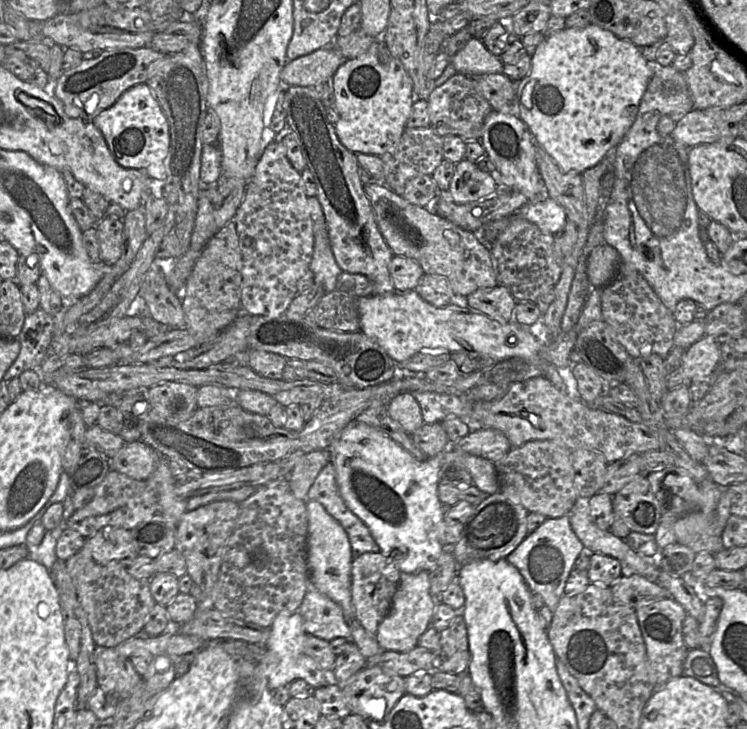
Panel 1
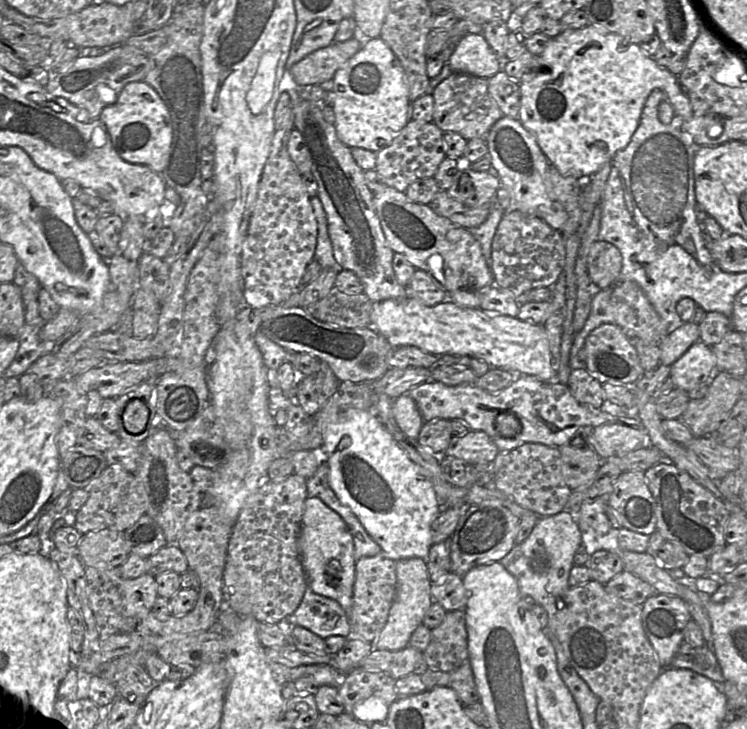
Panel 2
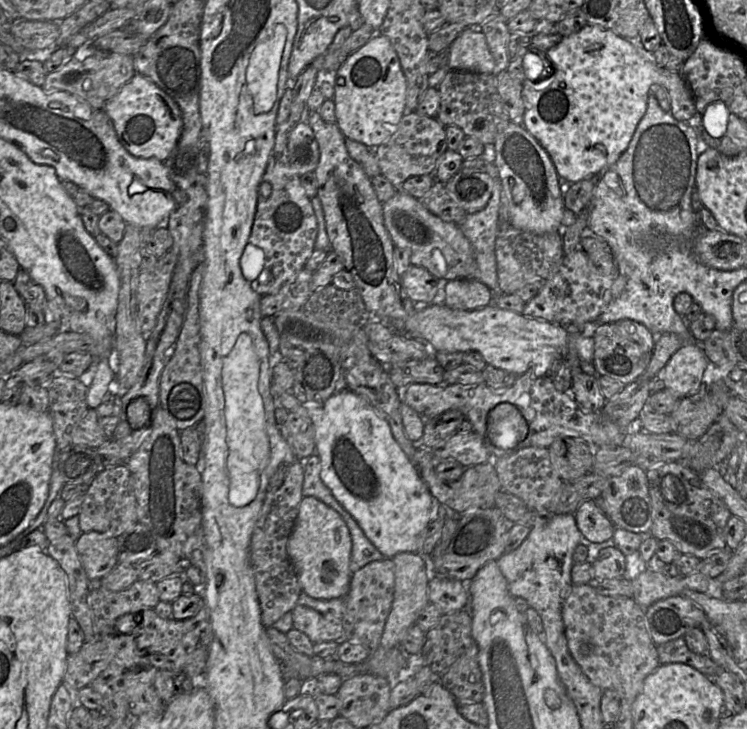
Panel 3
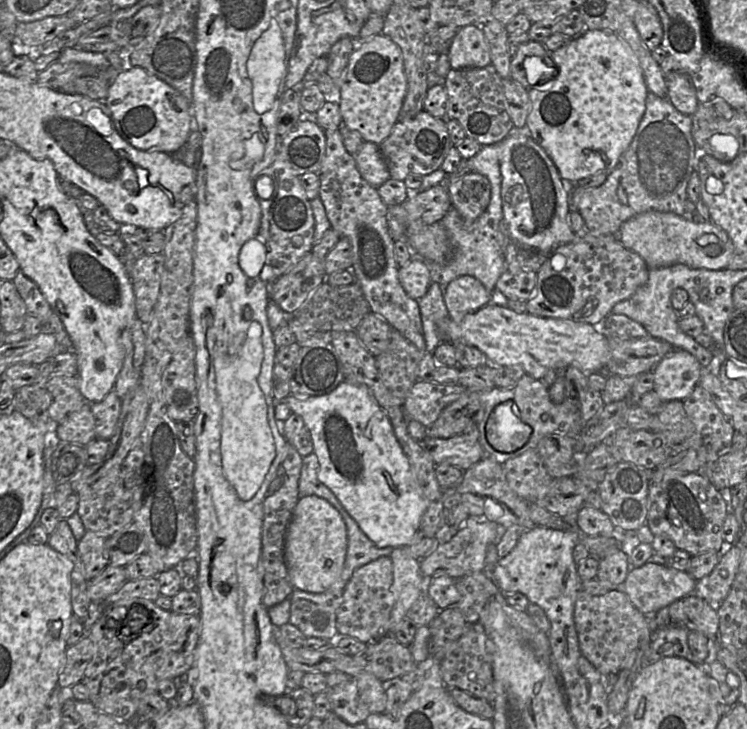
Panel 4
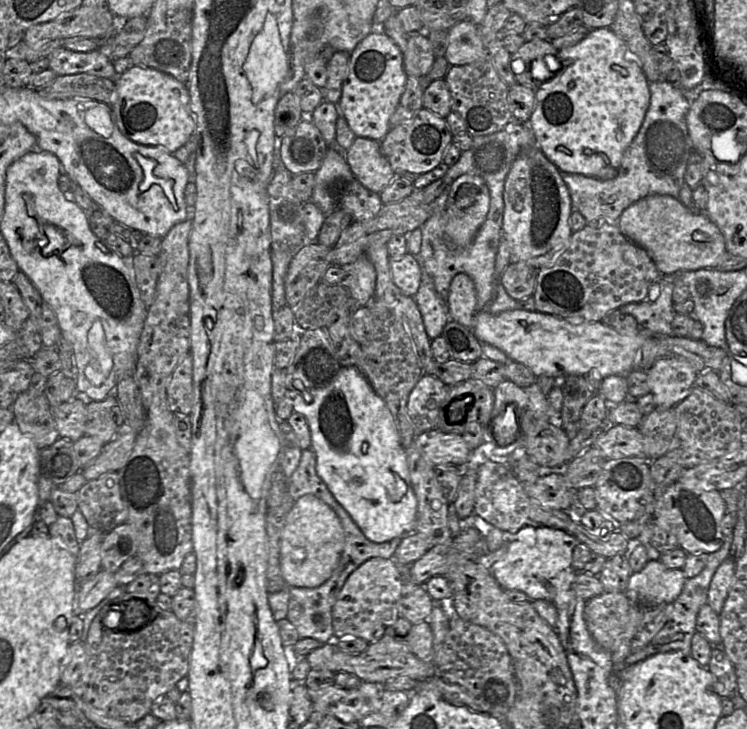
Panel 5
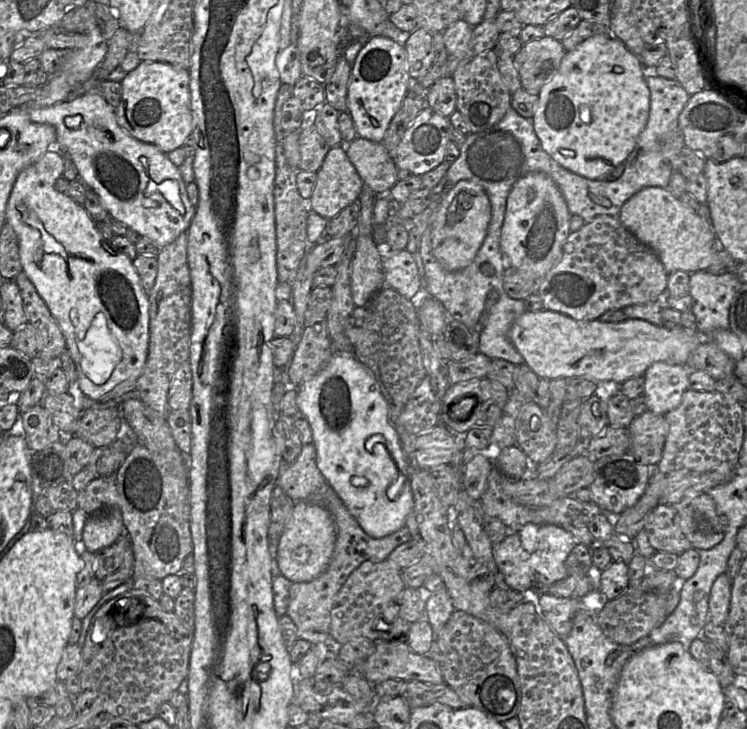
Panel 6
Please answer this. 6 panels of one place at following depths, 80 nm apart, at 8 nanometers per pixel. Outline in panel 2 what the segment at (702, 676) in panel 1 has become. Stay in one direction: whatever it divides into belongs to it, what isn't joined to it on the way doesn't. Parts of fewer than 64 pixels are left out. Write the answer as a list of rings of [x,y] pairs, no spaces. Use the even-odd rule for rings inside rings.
[[[682,642],[670,667],[689,669],[703,675],[714,681],[715,687],[723,693],[725,678],[713,650],[708,645],[693,648]]]

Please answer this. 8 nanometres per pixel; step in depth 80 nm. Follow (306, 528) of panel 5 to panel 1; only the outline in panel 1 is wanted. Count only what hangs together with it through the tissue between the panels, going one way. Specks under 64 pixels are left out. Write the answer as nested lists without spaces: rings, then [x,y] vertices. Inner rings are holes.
[[[306,501],[308,515],[307,564],[309,580],[315,587],[340,606],[345,621],[351,630],[351,640],[362,655],[368,659],[381,652],[375,639],[365,631],[355,616],[351,602],[351,546],[346,531],[317,501]]]

